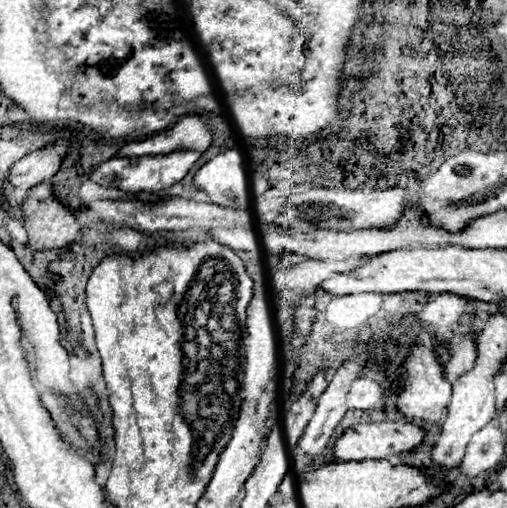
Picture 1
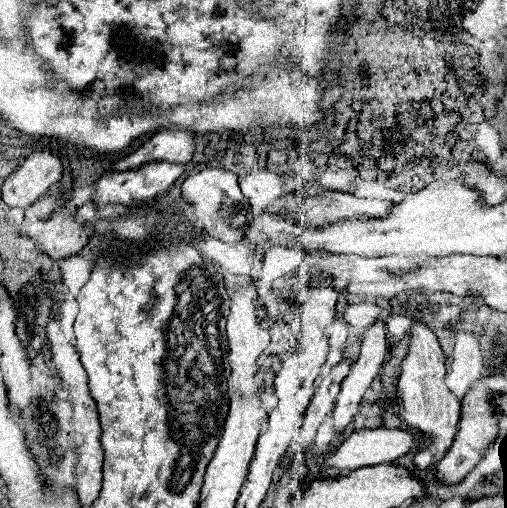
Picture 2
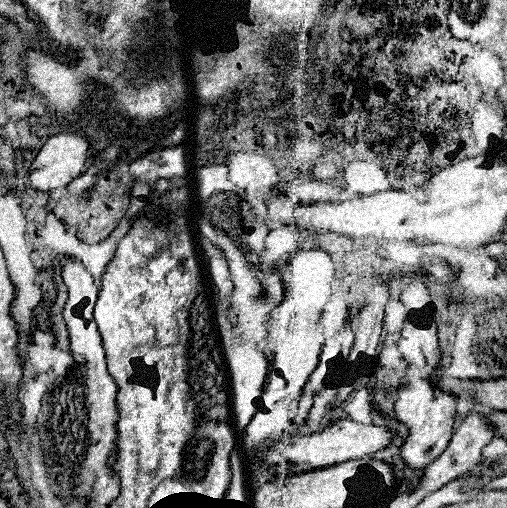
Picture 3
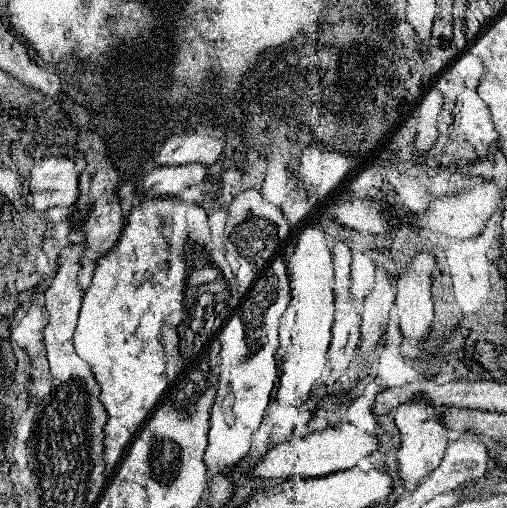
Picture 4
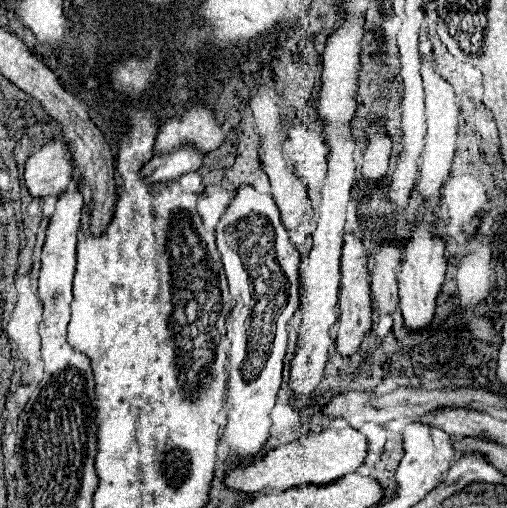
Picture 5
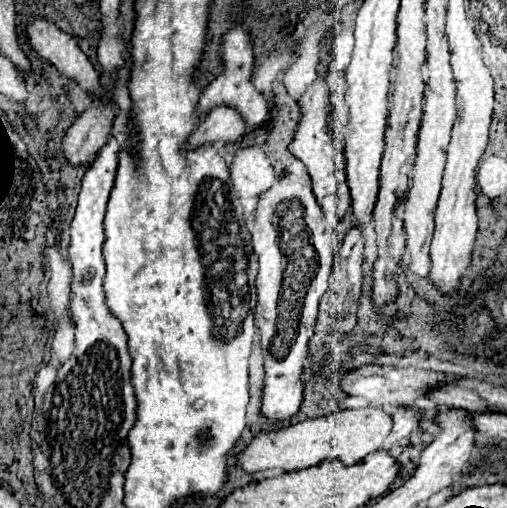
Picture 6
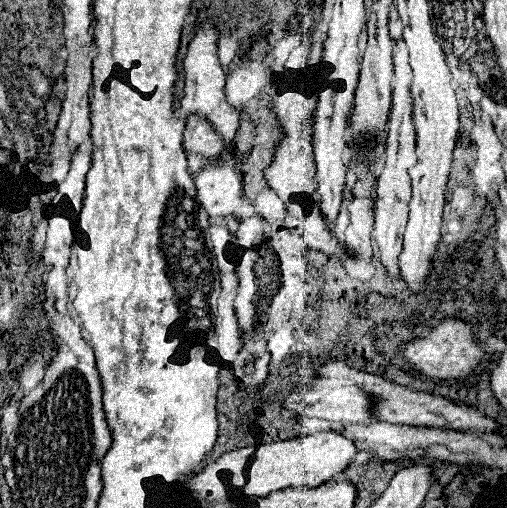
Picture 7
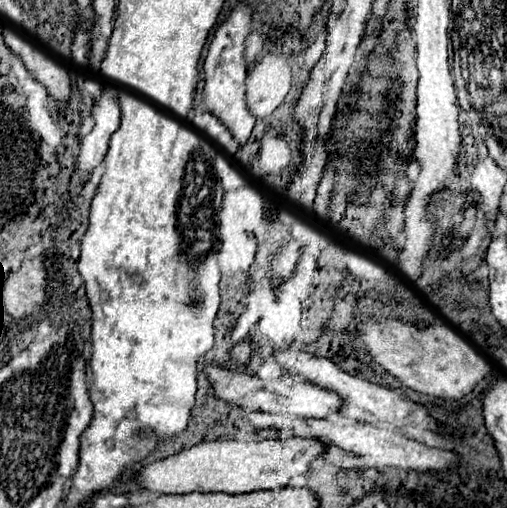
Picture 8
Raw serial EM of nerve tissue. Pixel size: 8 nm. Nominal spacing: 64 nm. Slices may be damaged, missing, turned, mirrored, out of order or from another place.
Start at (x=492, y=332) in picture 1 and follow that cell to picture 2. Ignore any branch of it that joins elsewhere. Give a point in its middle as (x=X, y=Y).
(x=479, y=427)

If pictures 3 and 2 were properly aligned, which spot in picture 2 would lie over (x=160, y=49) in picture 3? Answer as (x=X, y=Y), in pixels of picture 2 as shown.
(x=130, y=63)

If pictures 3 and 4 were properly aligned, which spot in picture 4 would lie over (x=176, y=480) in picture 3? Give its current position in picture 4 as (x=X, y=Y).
(x=151, y=489)

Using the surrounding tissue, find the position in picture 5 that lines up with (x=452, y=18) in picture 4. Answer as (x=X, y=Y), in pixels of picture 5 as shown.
(x=440, y=9)

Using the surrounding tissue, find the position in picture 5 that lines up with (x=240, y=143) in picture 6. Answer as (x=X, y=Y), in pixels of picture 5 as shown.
(x=208, y=166)

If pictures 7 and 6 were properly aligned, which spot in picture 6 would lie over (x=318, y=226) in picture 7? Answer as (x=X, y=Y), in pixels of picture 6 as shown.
(x=350, y=203)

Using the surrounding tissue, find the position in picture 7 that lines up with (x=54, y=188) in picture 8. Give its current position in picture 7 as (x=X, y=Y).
(x=38, y=235)

